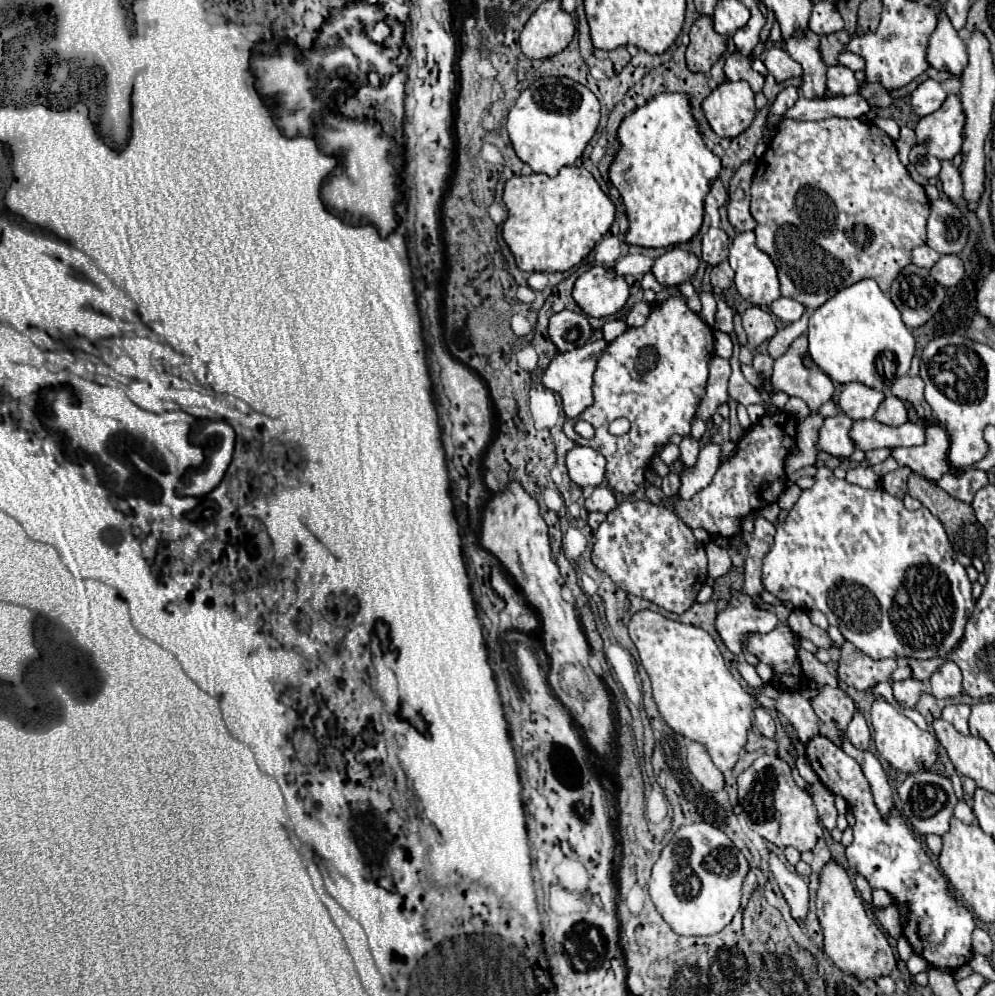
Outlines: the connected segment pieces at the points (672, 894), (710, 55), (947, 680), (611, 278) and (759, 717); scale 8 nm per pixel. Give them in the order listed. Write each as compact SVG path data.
M709 823L681 827L653 865L649 895L661 917L679 935L715 935L739 911L739 899L749 863L727 833Z
M707 15L693 23L689 37L691 43L687 47L687 67L691 71L709 71L727 49L727 37L715 33L713 19Z
M945 661L931 675L931 695L937 699L955 699L961 693L961 669L953 661Z
M591 267L573 287L575 303L589 317L611 317L623 309L629 297L627 281L609 267Z
M763 707L755 709L755 729L767 739L775 739L775 723Z

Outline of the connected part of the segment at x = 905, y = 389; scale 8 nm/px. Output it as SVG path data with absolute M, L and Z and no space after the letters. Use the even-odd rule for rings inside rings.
M911 375L897 377L891 385L891 391L895 397L899 397L901 401L909 401L921 418L930 419L931 408L924 399L924 388L921 377L911 377Z

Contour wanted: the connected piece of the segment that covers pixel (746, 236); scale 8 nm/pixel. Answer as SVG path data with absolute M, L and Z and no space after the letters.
M753 231L737 233L737 237L733 239L733 243L729 247L729 263L731 263L731 269L735 271L735 287L743 299L751 301L757 307L769 309L771 303L781 297L777 267L771 261L771 257L755 245L755 233Z

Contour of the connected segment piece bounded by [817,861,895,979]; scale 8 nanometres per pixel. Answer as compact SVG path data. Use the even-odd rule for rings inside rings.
M829 861L819 877L817 917L825 935L825 953L841 971L857 975L857 979L875 979L891 973L895 967L893 949L889 947L881 929L867 917L865 905L855 893L847 871L835 861Z

